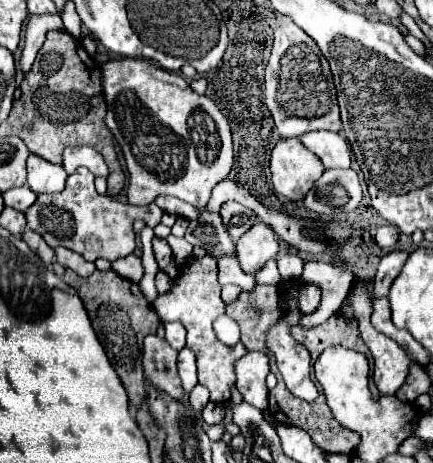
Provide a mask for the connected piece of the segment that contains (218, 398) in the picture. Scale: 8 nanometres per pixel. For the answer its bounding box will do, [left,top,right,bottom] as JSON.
[153,257,247,403]

